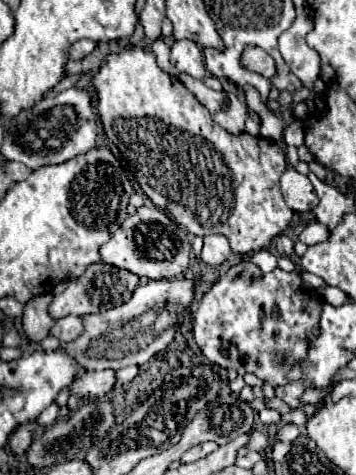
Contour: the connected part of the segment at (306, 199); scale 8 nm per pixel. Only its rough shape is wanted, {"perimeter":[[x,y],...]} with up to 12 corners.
{"perimeter":[[295,168],[281,176],[281,192],[295,212],[319,202],[311,180]]}

